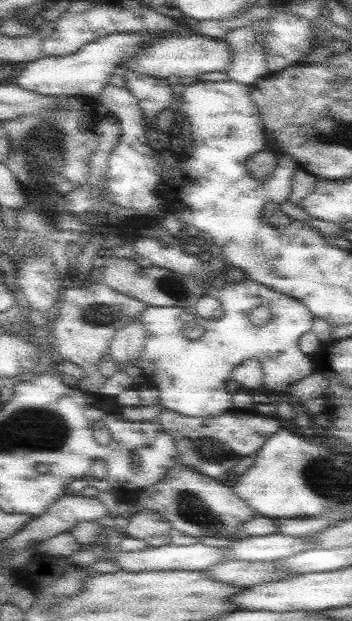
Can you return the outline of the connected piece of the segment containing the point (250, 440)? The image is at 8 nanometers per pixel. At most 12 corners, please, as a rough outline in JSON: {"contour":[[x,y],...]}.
{"contour":[[231,408],[210,418],[165,409],[179,464],[215,479],[255,455],[277,418]]}

